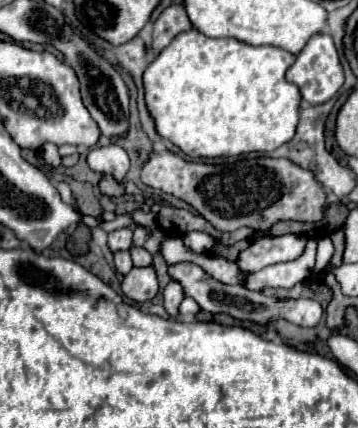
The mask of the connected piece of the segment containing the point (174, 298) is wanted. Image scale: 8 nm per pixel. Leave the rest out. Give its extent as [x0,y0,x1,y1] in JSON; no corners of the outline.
[163,280,185,318]

